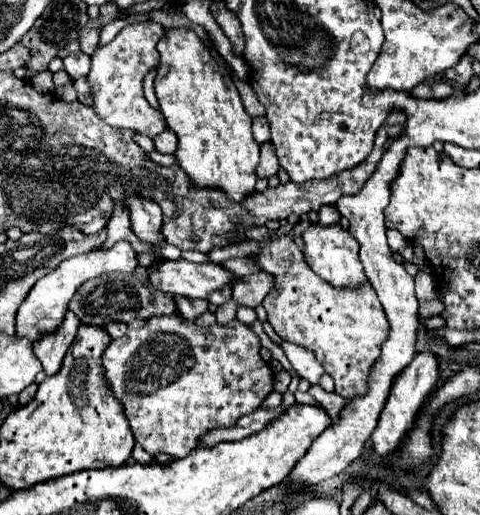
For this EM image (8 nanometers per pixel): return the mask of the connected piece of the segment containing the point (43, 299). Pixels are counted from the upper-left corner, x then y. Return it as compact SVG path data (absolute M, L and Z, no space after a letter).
M118 242L114 248L108 250L92 250L88 254L78 254L72 256L64 262L58 264L56 270L40 278L34 288L28 292L26 300L20 304L18 314L16 314L16 338L28 338L32 344L38 342L40 338L52 334L58 330L64 322L64 316L68 312L68 304L74 298L74 294L80 290L80 286L92 278L98 278L100 274L110 274L110 272L132 272L138 266L136 262L136 252L128 242Z

